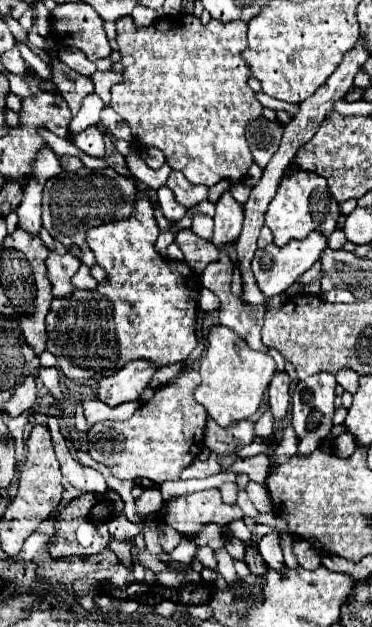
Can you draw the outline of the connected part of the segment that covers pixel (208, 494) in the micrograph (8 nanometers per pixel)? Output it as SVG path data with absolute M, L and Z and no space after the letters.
M204 489L190 495L180 495L168 501L162 511L162 521L174 527L184 537L194 537L204 523L226 525L234 519L242 519L242 509L224 505L218 489Z

